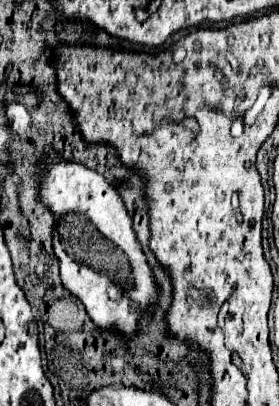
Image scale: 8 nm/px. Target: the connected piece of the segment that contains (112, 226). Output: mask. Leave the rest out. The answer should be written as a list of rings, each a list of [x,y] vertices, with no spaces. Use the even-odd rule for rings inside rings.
[[[50,151],[42,157],[44,163],[44,181],[42,181],[42,201],[56,215],[54,227],[54,253],[60,261],[62,285],[82,301],[86,313],[98,329],[112,331],[124,343],[136,341],[140,335],[142,321],[154,321],[154,309],[160,301],[160,289],[154,277],[154,269],[146,261],[146,253],[136,239],[132,229],[132,217],[118,195],[118,191],[96,171],[90,171],[84,165],[64,161],[56,151]]]

